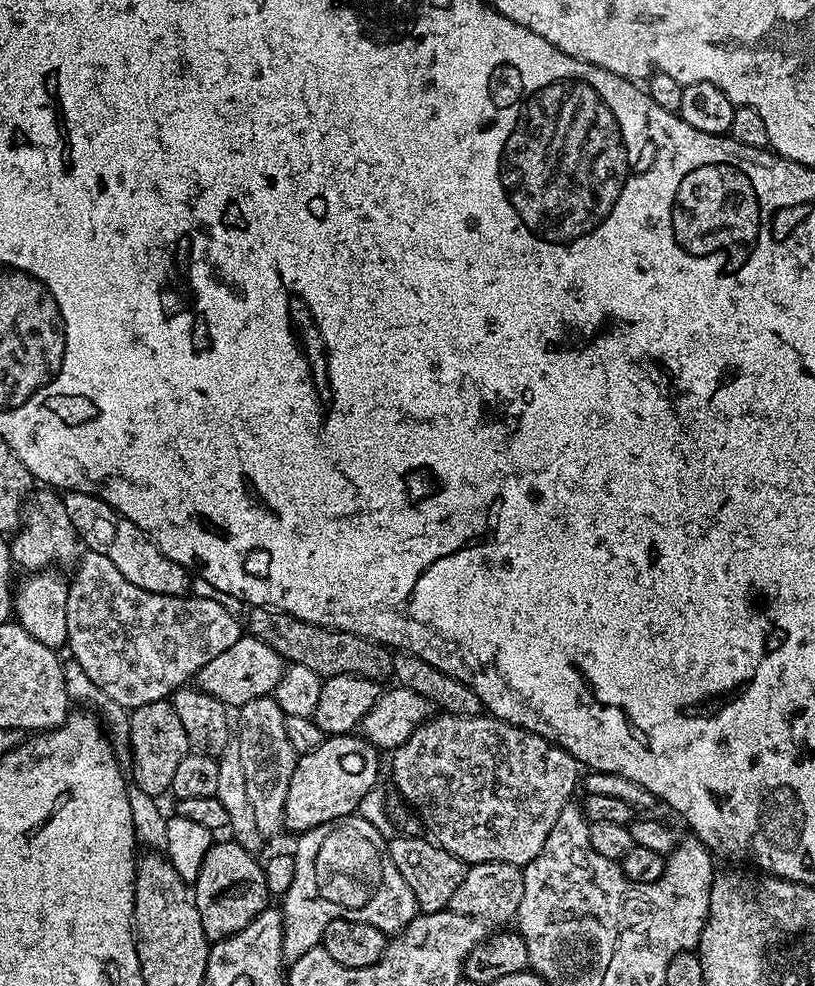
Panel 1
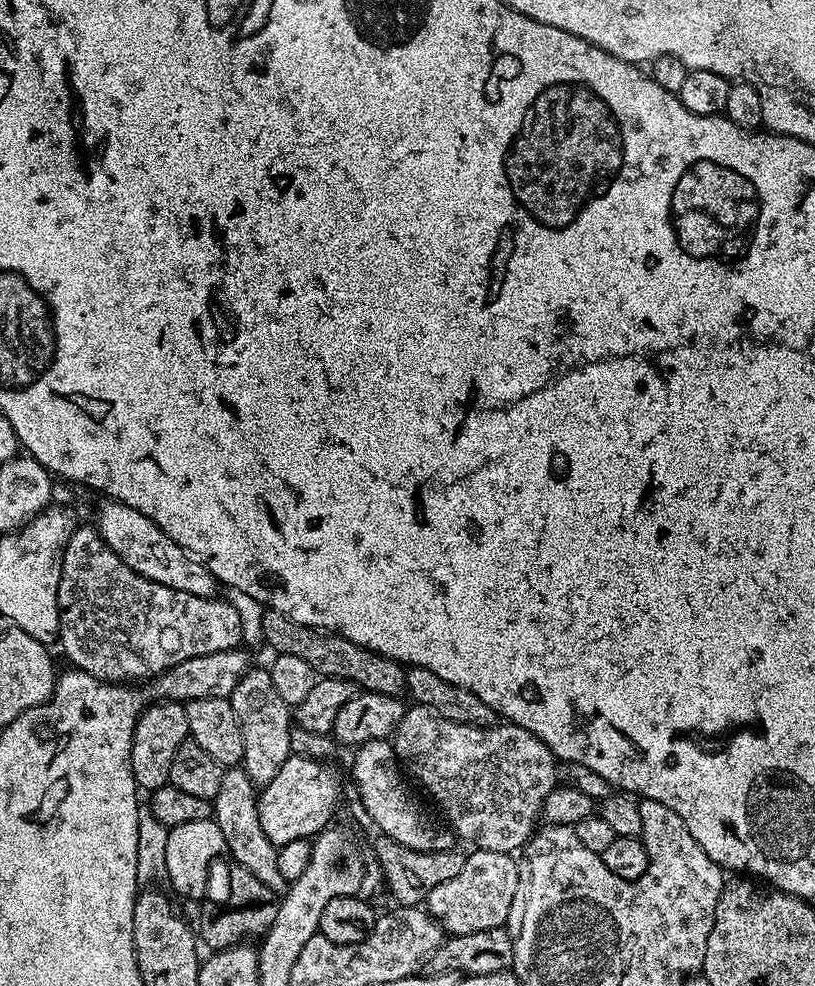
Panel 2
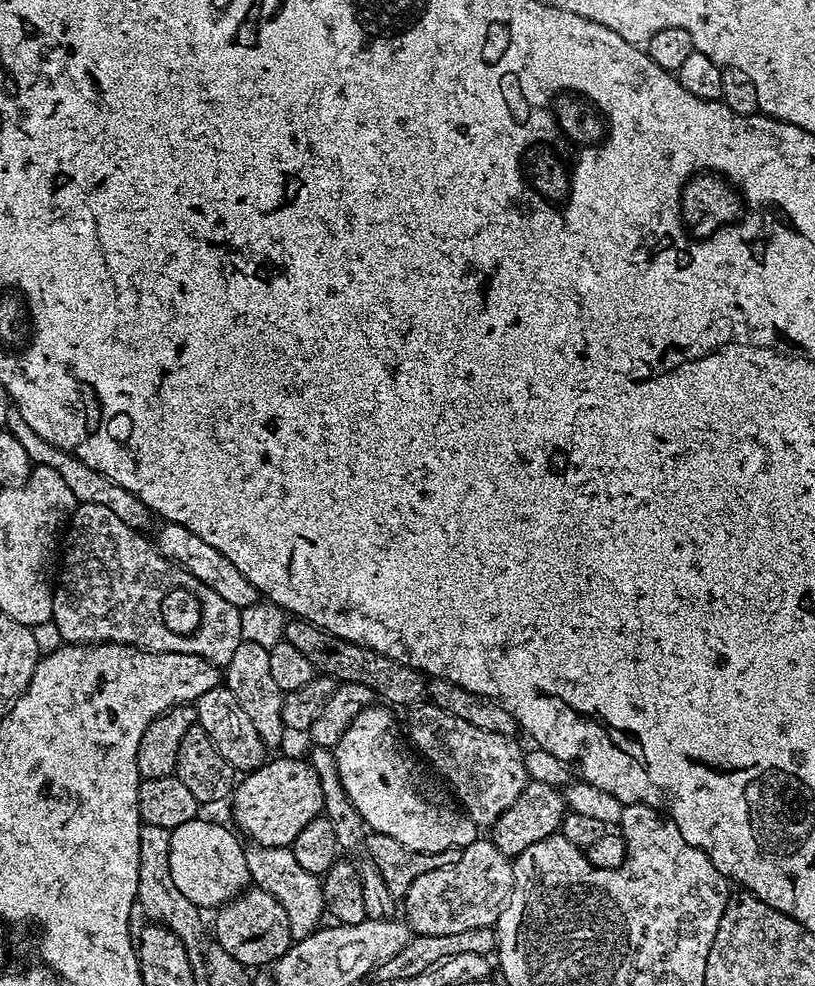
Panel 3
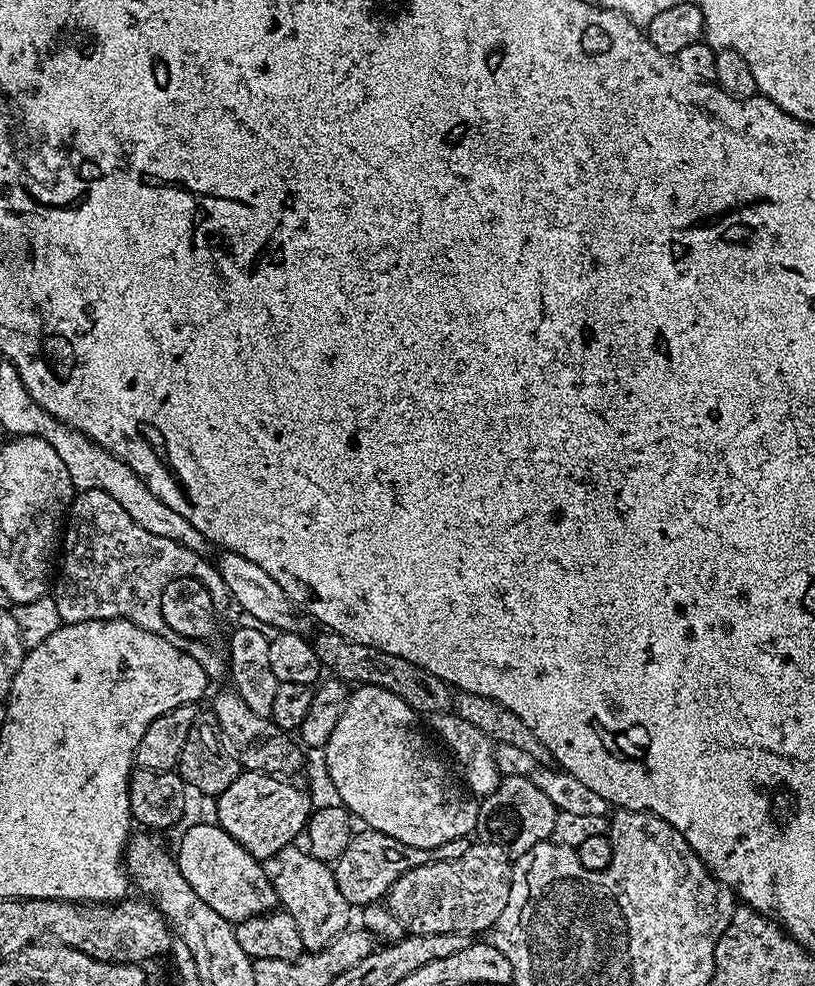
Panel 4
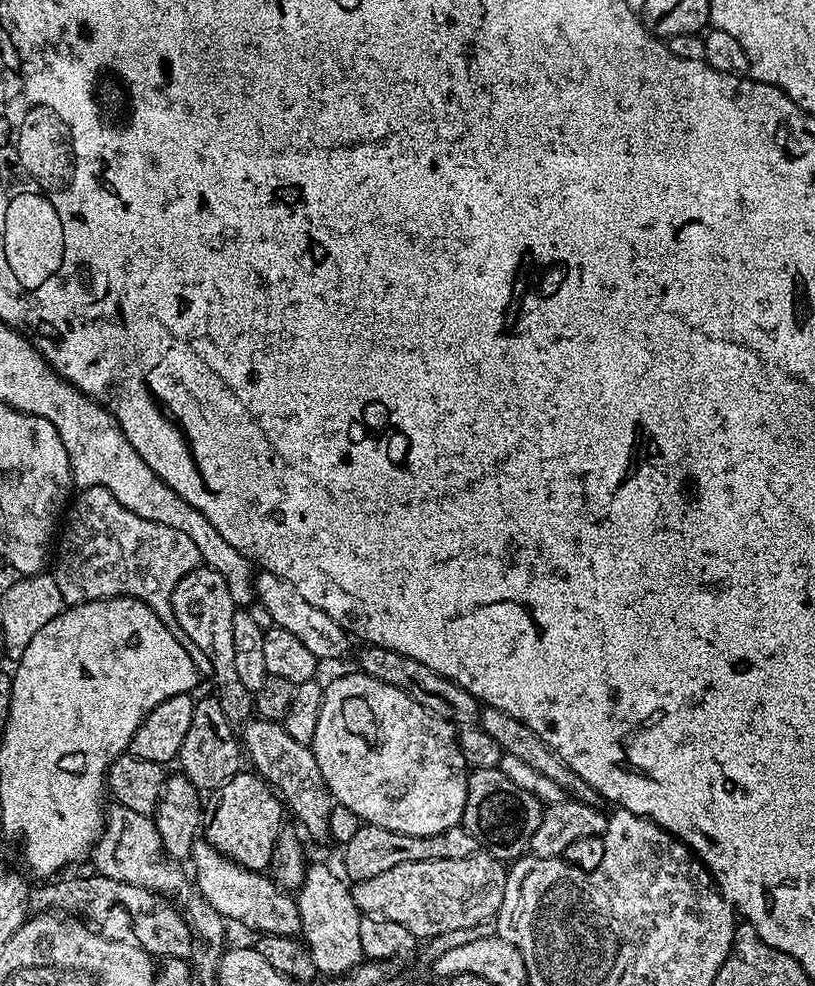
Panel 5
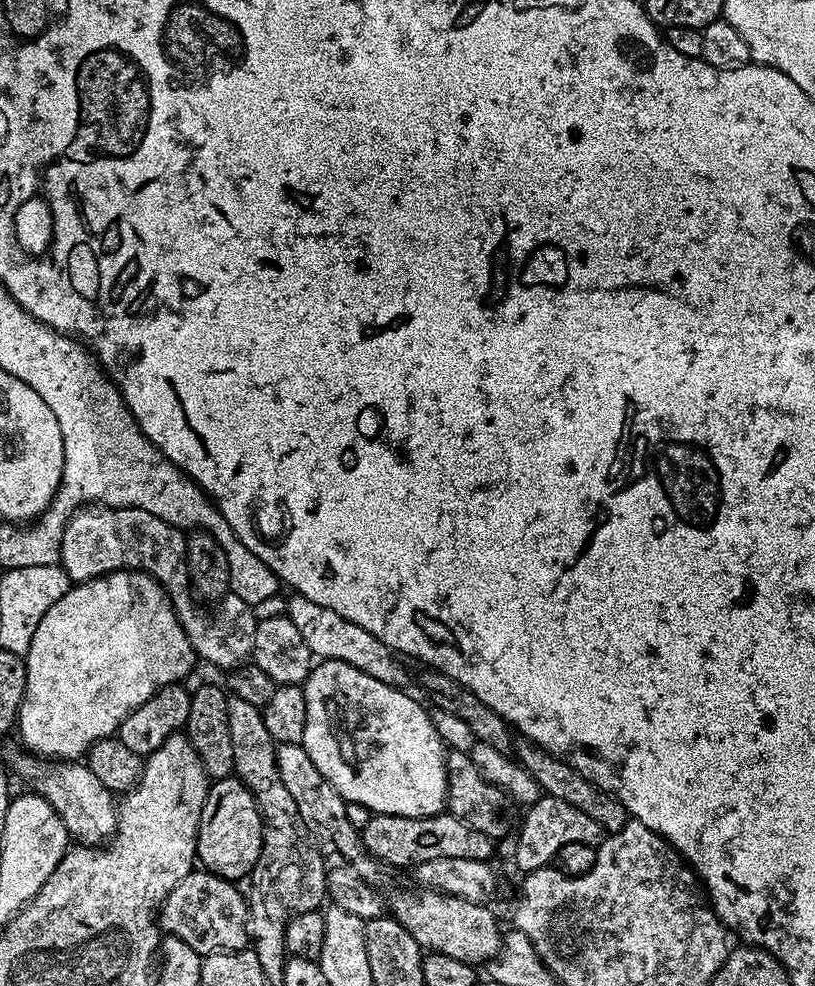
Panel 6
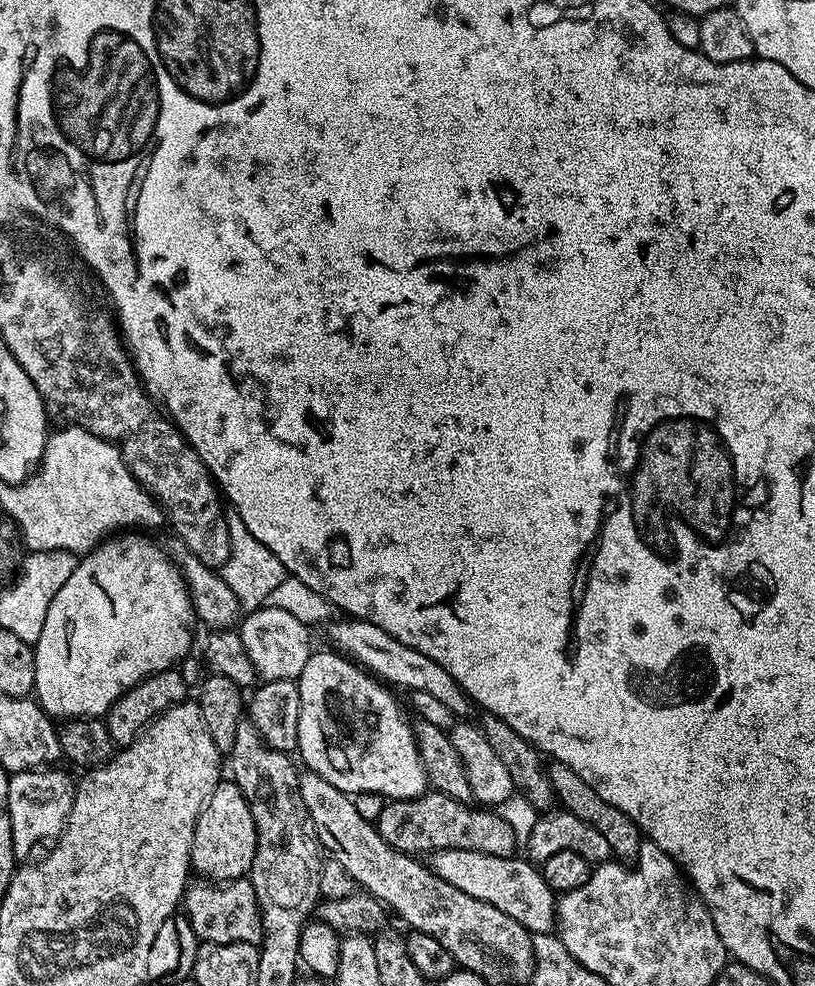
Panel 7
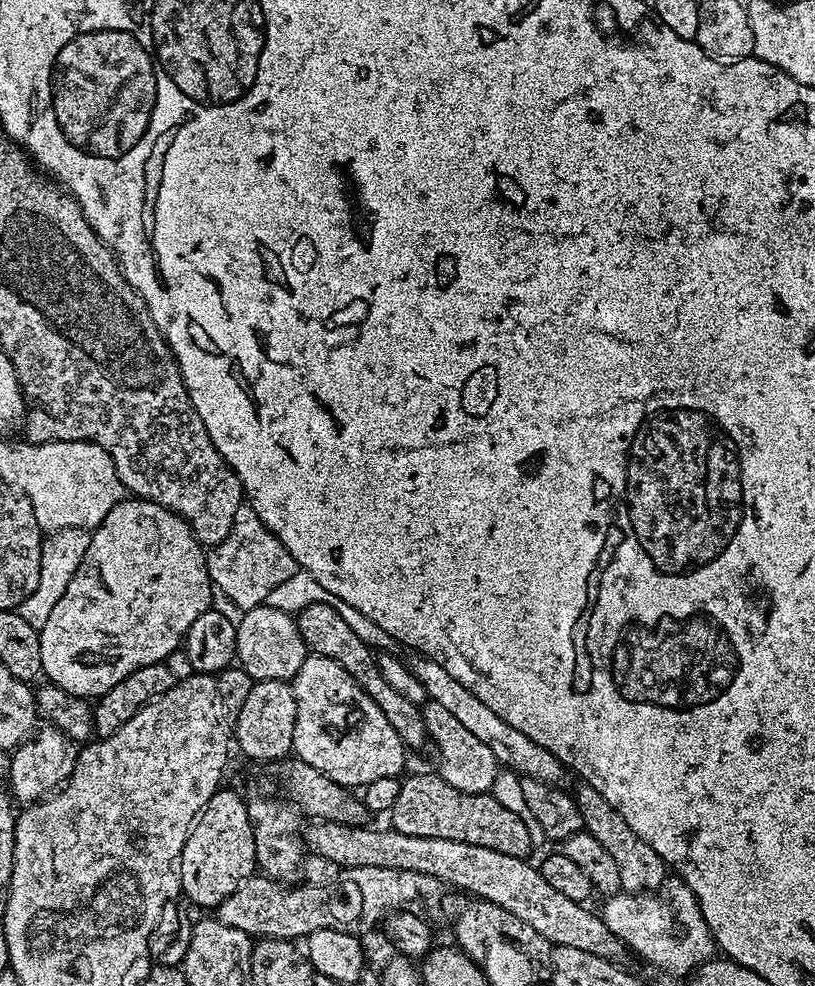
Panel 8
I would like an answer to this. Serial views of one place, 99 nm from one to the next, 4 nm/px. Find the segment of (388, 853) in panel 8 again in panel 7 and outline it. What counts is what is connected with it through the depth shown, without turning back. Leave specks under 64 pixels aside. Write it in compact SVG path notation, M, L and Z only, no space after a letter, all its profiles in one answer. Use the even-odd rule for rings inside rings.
M457 848L433 852L427 857L426 863L434 874L438 874L438 878L450 882L450 886L458 886L458 890L462 890L462 894L470 894L470 898L498 906L502 914L510 914L514 922L529 932L535 934L553 931L558 896L544 881L543 871L535 863L516 856L498 858L494 854L478 854L478 850Z

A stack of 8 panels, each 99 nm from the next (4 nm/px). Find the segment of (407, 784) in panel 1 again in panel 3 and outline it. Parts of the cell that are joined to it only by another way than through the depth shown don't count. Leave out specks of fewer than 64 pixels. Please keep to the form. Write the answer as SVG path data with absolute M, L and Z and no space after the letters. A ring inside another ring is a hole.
M421 702L409 712L412 713L408 716L408 724L406 720L406 736L412 739L411 747L423 757L431 771L433 768L437 772L433 773L447 785L477 826L495 824L497 818L518 802L529 776L524 761L525 749L520 749L513 737L478 730L478 726L462 722L462 718L454 718L454 714L430 702Z

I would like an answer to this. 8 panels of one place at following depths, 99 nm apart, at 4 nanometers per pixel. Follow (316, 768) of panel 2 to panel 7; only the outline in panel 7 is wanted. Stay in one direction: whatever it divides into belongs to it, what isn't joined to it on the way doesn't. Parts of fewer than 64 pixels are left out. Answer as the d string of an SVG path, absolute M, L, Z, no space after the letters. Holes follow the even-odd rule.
M221 779L204 804L192 839L192 868L212 882L247 877L256 853L256 827L242 790L231 779Z

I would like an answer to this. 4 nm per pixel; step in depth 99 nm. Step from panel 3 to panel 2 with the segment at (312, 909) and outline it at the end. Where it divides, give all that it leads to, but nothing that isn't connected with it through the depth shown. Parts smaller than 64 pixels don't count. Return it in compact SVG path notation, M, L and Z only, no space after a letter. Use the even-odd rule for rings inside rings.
M243 766L225 767L222 790L218 790L215 800L211 801L212 816L216 829L222 830L227 855L232 855L239 867L250 870L250 874L254 874L254 878L258 878L266 886L280 890L285 887L286 882L278 870L278 848L262 834L262 822L258 822L257 799L257 785L253 784Z

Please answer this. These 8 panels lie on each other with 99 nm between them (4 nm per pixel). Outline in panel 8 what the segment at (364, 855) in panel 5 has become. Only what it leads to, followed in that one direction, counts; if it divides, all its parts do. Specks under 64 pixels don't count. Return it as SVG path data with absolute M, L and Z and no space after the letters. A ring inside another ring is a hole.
M435 771L420 772L417 776L405 775L400 780L398 802L394 802L390 813L391 827L402 834L414 834L418 838L450 838L454 842L470 842L470 846L486 846L490 850L498 850L498 854L527 857L528 851L534 848L526 825L518 814L506 810L502 802L498 802L490 794L466 794L462 790L454 790L450 782L446 782Z

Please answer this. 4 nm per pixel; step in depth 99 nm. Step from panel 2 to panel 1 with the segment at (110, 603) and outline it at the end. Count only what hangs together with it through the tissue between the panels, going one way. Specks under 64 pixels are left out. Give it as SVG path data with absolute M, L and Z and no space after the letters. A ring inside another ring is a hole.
M85 551L72 574L66 598L67 651L72 651L85 678L125 710L169 699L176 689L185 687L184 676L195 677L196 671L206 666L210 658L222 654L222 650L230 650L230 646L234 646L234 642L241 638L241 621L239 624L232 617L226 605L193 594L166 596L142 590L142 586L134 586L130 578L125 578L118 571L118 566L106 558L106 554Z

